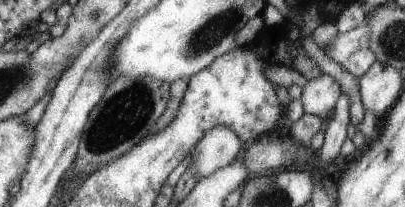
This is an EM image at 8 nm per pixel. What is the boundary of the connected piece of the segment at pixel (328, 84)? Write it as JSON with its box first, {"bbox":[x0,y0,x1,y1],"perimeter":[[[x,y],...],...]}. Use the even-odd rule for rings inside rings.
{"bbox":[302,74,342,123],"perimeter":[[[321,74],[302,89],[305,112],[320,117],[325,123],[330,120],[342,96],[342,86],[334,78]]]}

